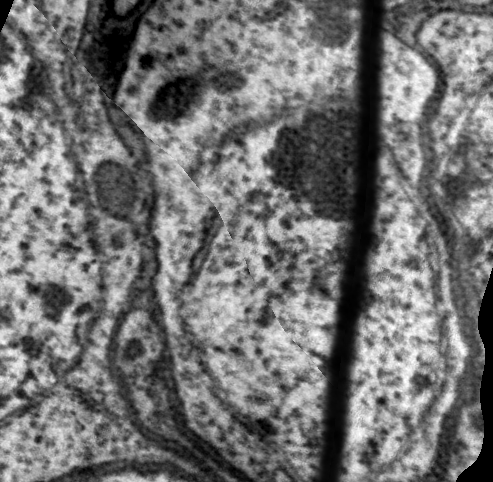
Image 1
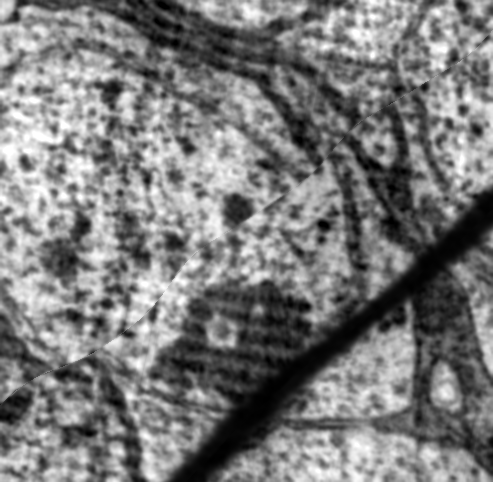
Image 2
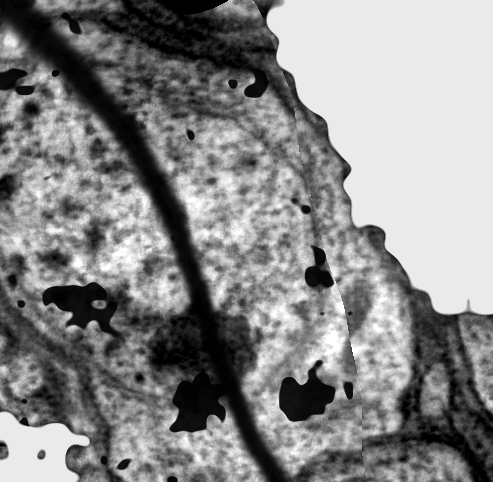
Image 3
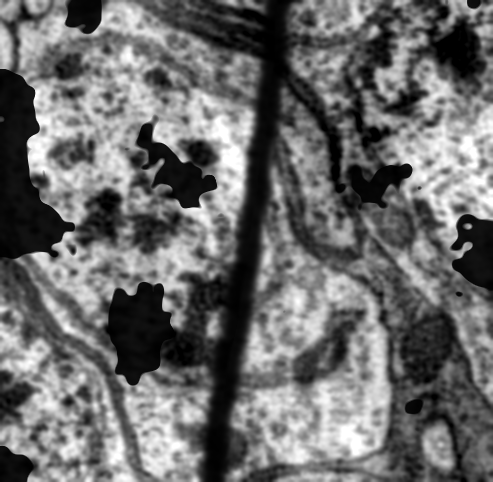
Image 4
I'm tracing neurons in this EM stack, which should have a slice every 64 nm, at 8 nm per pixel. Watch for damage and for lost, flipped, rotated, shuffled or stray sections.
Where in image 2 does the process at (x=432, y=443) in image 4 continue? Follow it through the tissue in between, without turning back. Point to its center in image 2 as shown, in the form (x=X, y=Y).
(x=445, y=386)

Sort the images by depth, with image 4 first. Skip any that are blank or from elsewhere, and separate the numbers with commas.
4, 2, 1, 3

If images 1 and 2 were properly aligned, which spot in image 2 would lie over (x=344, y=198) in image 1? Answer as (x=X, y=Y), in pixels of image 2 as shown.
(x=222, y=306)

